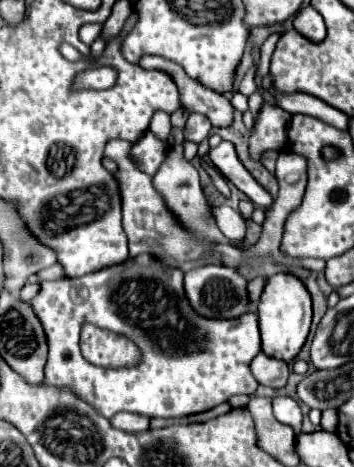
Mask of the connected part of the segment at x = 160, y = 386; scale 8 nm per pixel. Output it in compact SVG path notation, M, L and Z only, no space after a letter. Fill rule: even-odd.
M137 256L137 260L129 258L127 264L107 268L105 272L87 274L81 278L61 278L53 282L43 282L39 294L31 300L31 306L35 316L43 324L49 344L43 386L67 388L107 418L115 416L117 412L133 412L147 418L183 418L211 410L227 402L233 394L251 396L257 390L257 380L249 370L251 360L261 352L257 314L247 312L235 320L207 320L195 316L183 292L183 274L179 270L165 268L151 256ZM127 312L135 312L135 322L127 316ZM83 322L99 324L101 328L123 332L129 338L135 338L135 344L143 352L143 362L135 368L115 370L89 364L79 350L79 330ZM139 324L149 324L149 332Z

